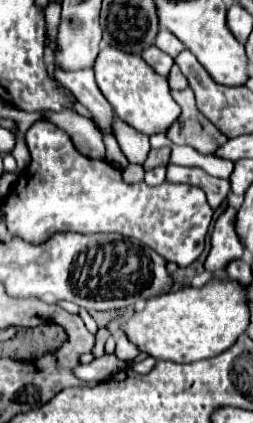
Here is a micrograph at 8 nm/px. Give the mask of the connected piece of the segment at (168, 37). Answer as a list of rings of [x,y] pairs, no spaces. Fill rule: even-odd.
[[[159,30],[155,46],[157,46],[159,50],[163,50],[165,54],[169,54],[171,58],[177,58],[177,54],[185,50],[185,46],[179,42],[179,38],[173,36],[169,30]]]

